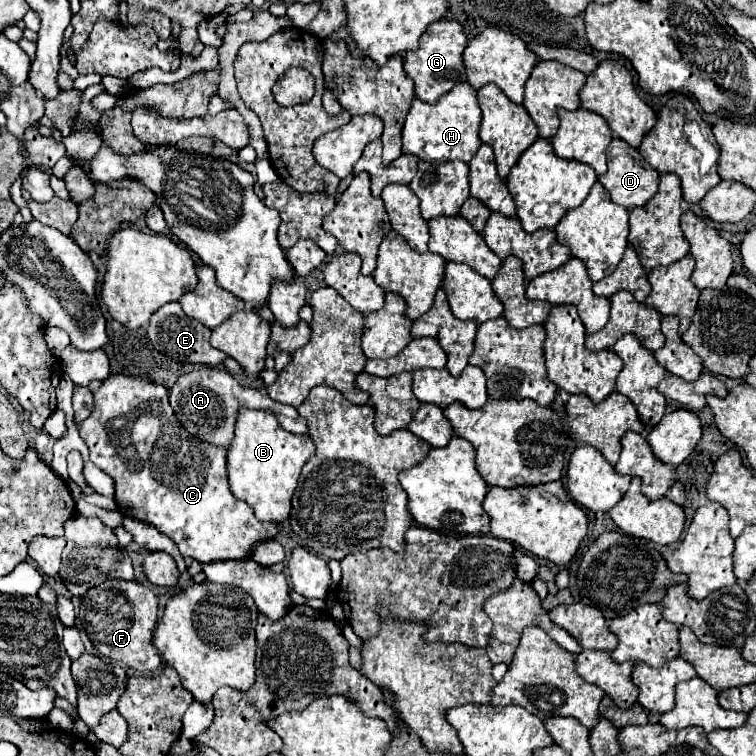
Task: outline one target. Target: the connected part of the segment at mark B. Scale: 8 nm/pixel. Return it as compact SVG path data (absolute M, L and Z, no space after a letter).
M240 409L236 415L234 439L230 441L226 463L232 495L254 509L256 519L282 523L292 509L292 491L296 489L302 465L314 455L314 443L306 435L294 435L278 425L272 411Z

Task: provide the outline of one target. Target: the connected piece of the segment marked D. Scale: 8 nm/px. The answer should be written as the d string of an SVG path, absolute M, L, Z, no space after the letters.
M614 141L612 145L608 145L606 157L608 157L608 171L600 175L598 181L610 193L610 199L626 209L642 207L644 203L648 203L648 199L652 199L652 195L656 193L656 183L660 177L656 169L648 165L648 161L644 161L636 149L630 149L622 141Z

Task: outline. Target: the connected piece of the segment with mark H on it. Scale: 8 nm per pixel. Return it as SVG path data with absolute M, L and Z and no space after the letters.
M466 83L456 85L452 91L442 95L434 105L420 99L412 101L408 117L402 129L402 153L416 155L418 159L435 164L460 159L468 163L480 143L480 107L476 103L476 91L466 87Z

